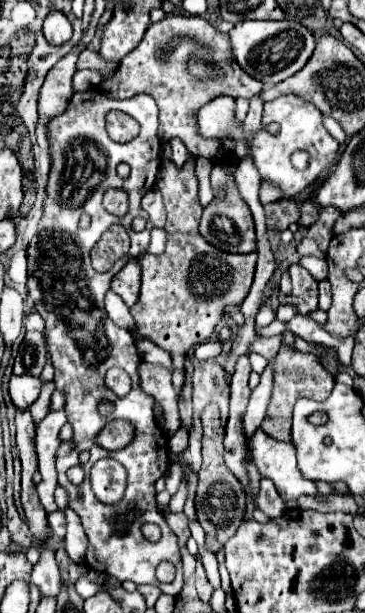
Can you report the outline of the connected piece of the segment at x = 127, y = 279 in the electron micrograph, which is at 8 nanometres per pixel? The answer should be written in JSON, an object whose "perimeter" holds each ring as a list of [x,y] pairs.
{"perimeter":[[[134,257],[130,259],[120,271],[118,275],[112,279],[112,291],[116,295],[122,297],[124,303],[128,303],[130,307],[138,301],[138,295],[140,295],[140,263],[138,263],[140,257]]]}

